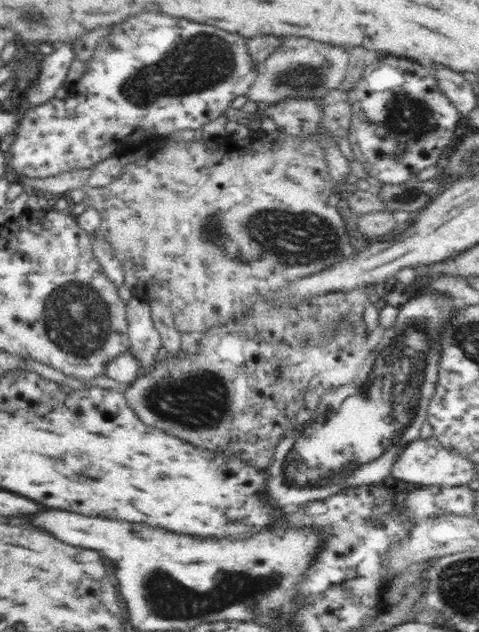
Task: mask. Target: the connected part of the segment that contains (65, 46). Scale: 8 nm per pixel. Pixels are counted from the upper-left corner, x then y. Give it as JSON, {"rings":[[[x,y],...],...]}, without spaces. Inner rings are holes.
{"rings":[[[57,42],[55,50],[41,59],[40,68],[38,70],[38,79],[32,82],[28,87],[28,93],[24,95],[24,99],[28,97],[31,105],[42,105],[46,101],[54,98],[54,94],[57,89],[65,85],[66,74],[70,69],[70,64],[75,60],[75,50],[73,49],[73,43]]]}

